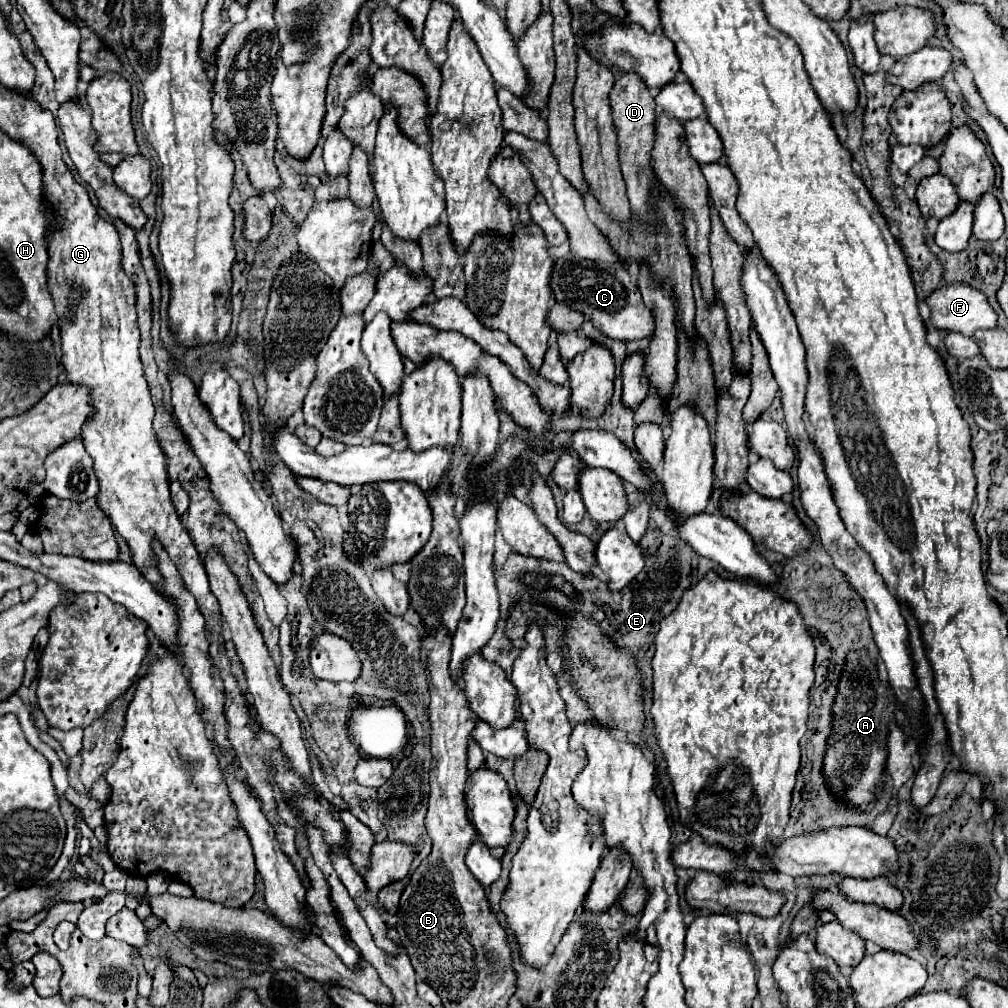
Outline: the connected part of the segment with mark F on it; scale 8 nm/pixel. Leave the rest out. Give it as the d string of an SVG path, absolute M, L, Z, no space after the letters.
M965 282L945 284L943 288L937 288L935 292L931 292L925 298L925 302L931 308L931 324L941 330L951 330L951 332L959 332L963 336L971 336L975 330L985 330L985 328L997 326L997 314L989 306L987 296L981 290L973 288L971 284L965 284Z

